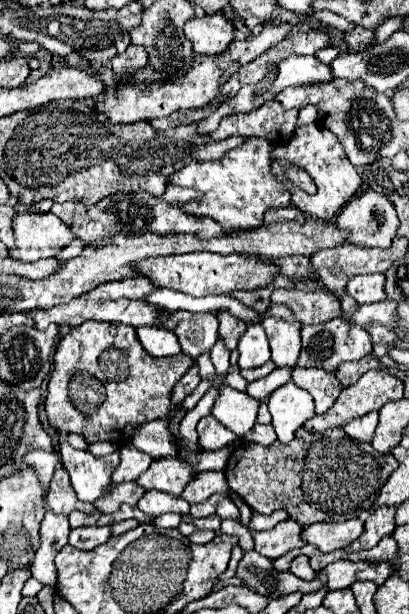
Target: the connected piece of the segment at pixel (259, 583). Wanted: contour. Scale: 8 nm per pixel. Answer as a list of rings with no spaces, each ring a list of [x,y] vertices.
[[[256,550],[244,552],[236,568],[236,578],[242,580],[242,586],[254,592],[262,592],[262,596],[270,596],[270,598],[292,594],[296,590],[308,594],[322,586],[322,580],[318,576],[310,582],[304,582],[298,576],[294,576],[292,572],[278,572],[274,568],[274,562],[260,556]]]

